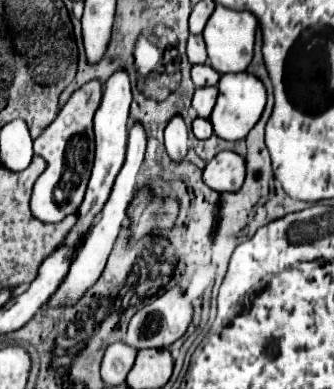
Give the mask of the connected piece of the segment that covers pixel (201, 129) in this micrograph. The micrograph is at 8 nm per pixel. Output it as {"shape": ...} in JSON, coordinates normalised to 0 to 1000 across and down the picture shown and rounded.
{"shape":[[[584,303],[572,329],[578,329],[584,355],[596,355],[596,360],[620,360],[620,355],[638,344],[638,324],[632,324],[632,314],[614,308],[614,303]]]}

